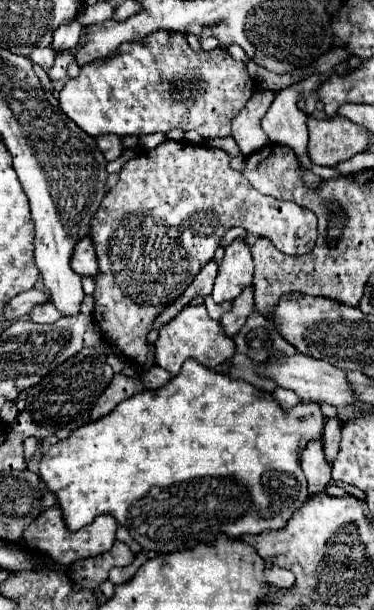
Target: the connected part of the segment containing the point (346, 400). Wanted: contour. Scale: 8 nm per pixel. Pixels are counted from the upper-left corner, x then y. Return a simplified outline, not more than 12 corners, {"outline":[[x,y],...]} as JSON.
{"outline":[[296,353],[258,373],[302,401],[358,403],[344,369]]}

